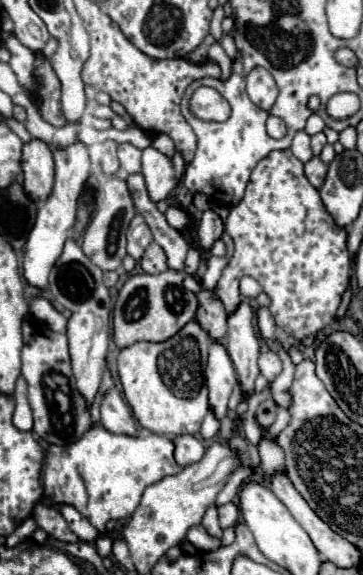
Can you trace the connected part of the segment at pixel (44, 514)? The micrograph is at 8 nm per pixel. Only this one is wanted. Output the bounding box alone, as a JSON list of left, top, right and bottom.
[34,503,78,541]

